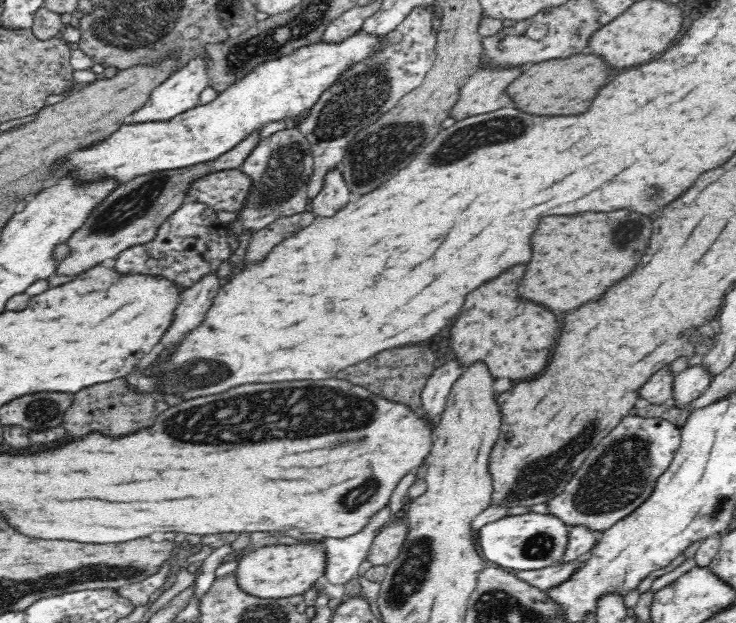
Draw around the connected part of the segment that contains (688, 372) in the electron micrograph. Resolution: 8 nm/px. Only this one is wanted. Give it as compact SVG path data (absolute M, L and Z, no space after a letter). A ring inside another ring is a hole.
M703 364L688 366L682 372L675 375L674 401L677 408L686 409L685 406L696 398L700 398L704 392L711 388L715 376Z

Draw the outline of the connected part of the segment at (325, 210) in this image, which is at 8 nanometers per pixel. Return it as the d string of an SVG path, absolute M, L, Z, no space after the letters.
M338 166L330 168L324 177L322 190L310 201L310 211L314 216L332 216L338 208L342 208L350 198L350 190L344 181Z

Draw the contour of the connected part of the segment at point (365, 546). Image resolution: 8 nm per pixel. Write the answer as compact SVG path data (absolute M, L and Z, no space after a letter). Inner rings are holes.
M389 506L370 518L370 524L354 536L342 539L322 540L326 549L326 577L330 583L344 584L356 578L358 566L367 559L372 541L377 535L375 530L392 520Z

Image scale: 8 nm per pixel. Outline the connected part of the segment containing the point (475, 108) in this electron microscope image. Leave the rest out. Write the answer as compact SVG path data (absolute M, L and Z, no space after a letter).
M479 66L462 86L462 92L459 93L454 108L451 108L450 116L456 120L464 120L466 116L486 114L498 108L514 106L514 100L506 92L506 86L510 86L522 72L522 66Z

